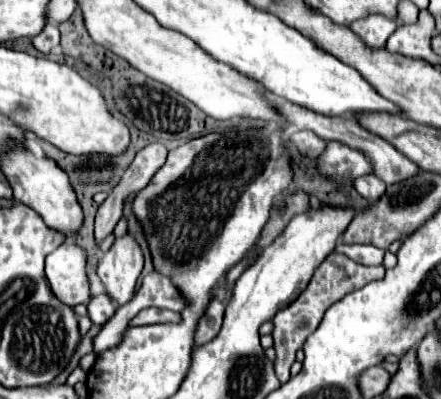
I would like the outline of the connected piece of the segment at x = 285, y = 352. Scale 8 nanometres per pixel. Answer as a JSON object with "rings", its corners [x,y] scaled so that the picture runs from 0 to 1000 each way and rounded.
{"rings":[[[764,629],[746,634],[737,644],[737,654],[714,674],[701,714],[687,724],[683,744],[669,749],[655,769],[637,774],[624,794],[619,794],[619,850],[624,850],[624,880],[628,880],[628,900],[624,900],[624,930],[637,960],[646,960],[655,950],[655,920],[669,910],[669,890],[673,880],[687,870],[687,860],[696,855],[696,845],[723,820],[737,779],[764,759],[782,734],[805,729],[841,704],[859,704],[873,694],[873,669],[828,669],[814,664],[805,654],[796,654],[787,639],[773,639]]]}

